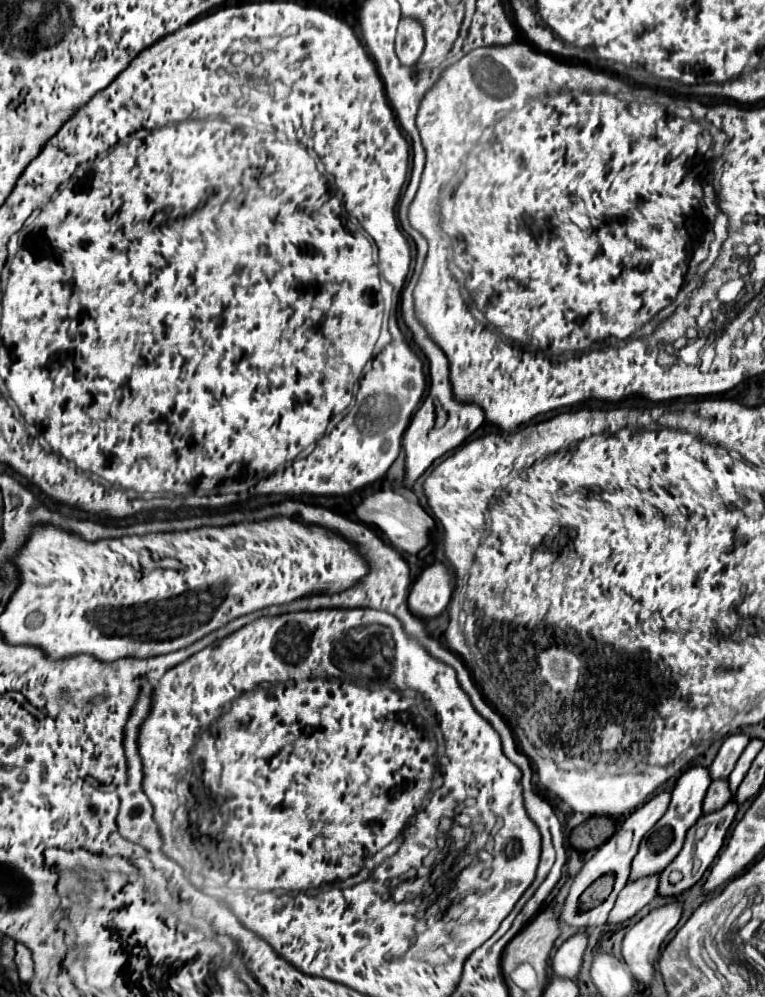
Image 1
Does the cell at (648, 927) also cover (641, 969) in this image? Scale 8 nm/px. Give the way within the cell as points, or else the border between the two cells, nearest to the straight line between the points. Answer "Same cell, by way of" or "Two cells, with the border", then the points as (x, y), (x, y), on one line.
Same cell, by way of (645, 948)

